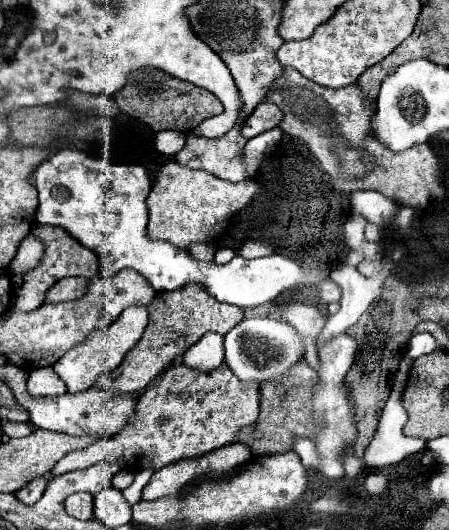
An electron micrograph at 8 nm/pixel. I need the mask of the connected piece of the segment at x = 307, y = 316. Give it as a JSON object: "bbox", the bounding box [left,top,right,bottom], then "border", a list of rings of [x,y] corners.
{"bbox":[283,304,327,368],"border":[[[289,304],[283,310],[283,320],[289,322],[291,326],[295,326],[295,330],[299,332],[299,336],[303,336],[303,342],[307,344],[307,354],[305,360],[311,368],[319,368],[319,360],[317,360],[317,350],[315,350],[315,340],[319,336],[319,332],[323,330],[323,324],[327,322],[323,314],[319,314],[319,310],[315,306],[307,306],[307,304]]]}

